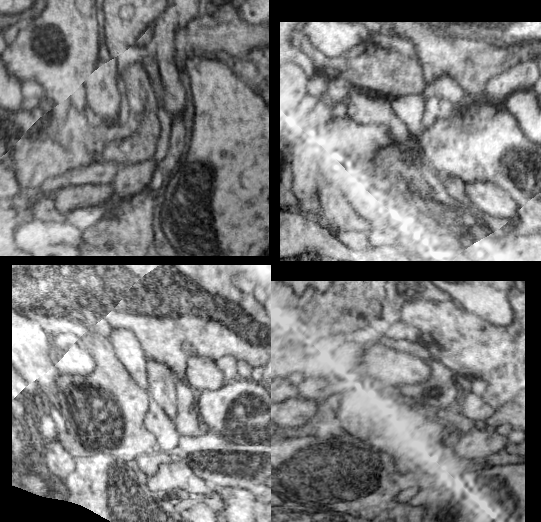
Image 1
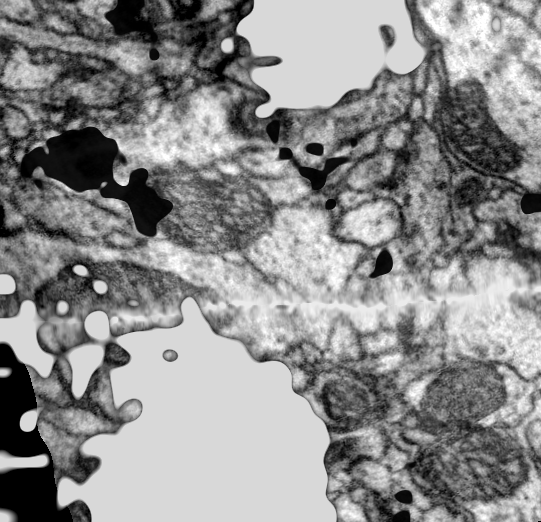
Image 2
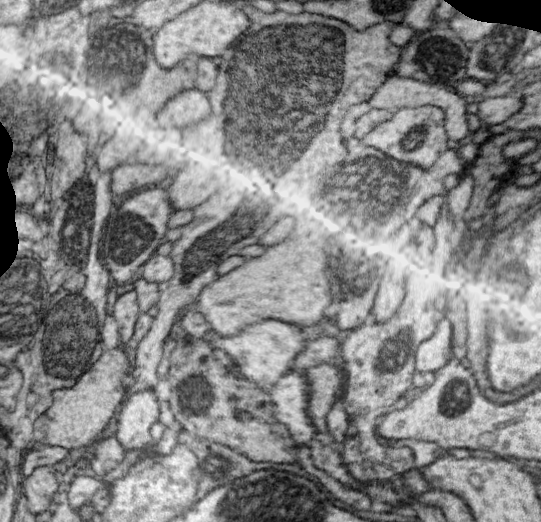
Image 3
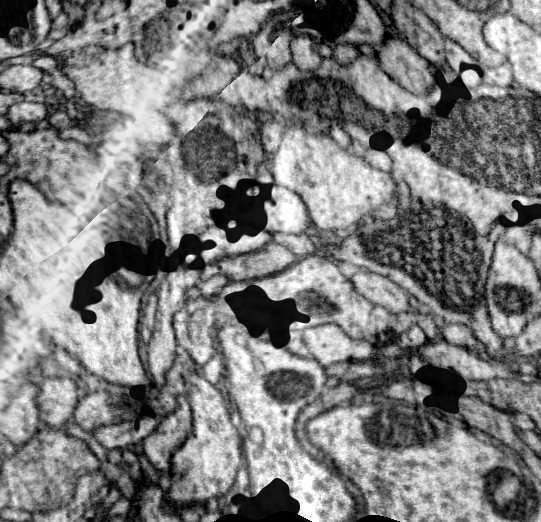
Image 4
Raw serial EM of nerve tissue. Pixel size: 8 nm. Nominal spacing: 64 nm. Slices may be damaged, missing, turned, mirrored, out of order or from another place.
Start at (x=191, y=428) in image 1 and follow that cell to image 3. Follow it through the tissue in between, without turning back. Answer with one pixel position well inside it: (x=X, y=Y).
(x=125, y=178)

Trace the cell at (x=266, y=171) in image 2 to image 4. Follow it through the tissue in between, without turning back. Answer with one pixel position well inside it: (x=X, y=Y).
(x=381, y=290)

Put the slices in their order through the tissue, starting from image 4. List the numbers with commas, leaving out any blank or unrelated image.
4, 3, 1, 2

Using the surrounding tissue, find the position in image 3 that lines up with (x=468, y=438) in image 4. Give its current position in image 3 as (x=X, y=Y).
(x=525, y=236)

